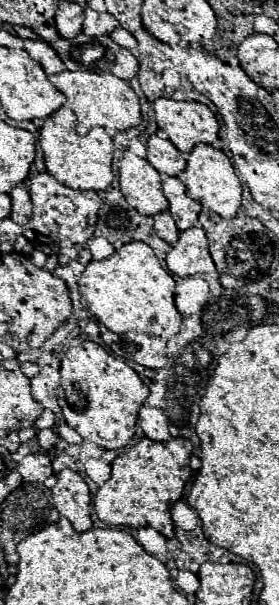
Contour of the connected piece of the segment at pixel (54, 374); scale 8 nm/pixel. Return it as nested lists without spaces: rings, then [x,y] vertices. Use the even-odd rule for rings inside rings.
[[[43,366],[41,372],[31,380],[31,386],[33,386],[33,398],[53,410],[53,412],[59,412],[59,406],[55,402],[55,390],[57,386],[61,384],[61,378],[59,378],[59,370],[51,368],[51,366]]]

